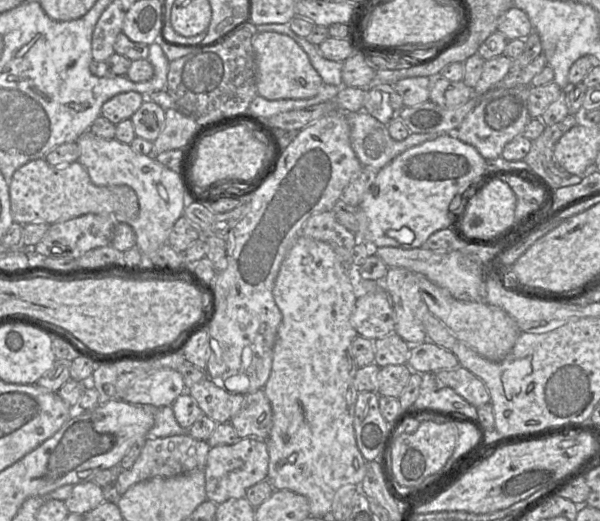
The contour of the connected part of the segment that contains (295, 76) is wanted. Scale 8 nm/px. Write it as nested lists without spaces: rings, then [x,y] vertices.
[[[257,32],[252,38],[255,53],[257,95],[267,100],[307,99],[315,96],[323,81],[307,54],[289,36],[277,32]]]

